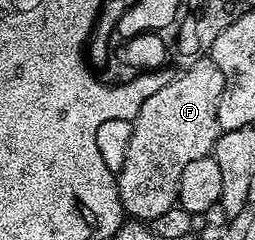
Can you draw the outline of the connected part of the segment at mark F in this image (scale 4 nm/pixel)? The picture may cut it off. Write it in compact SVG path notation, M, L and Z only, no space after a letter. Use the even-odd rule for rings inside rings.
M205 56L184 68L181 74L177 73L170 80L170 84L166 84L166 88L158 88L158 92L154 92L154 96L150 96L150 100L146 100L146 104L142 104L142 108L137 112L134 121L131 123L132 135L128 138L128 147L124 150L124 163L121 164L120 170L118 166L118 173L116 174L116 187L118 188L118 196L122 200L122 208L125 215L129 219L139 220L145 224L154 221L156 217L161 216L162 213L171 210L177 205L176 197L178 196L178 180L182 180L182 168L186 168L186 164L190 164L190 160L202 160L209 157L212 153L212 147L216 145L218 131L220 125L218 124L218 100L224 91L224 77L218 68L218 64L214 64L211 57Z

